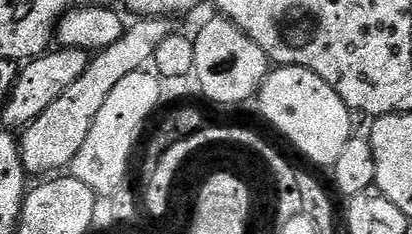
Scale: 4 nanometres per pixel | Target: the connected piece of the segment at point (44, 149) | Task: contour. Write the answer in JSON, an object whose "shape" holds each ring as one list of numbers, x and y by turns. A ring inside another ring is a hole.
{"shape":[[143,17,134,22,119,39,115,39,115,43,111,43,111,47,101,50,90,60,84,75,75,79,75,83,43,111,43,115,25,126,19,144,26,174,53,175,64,170,61,169,64,165,65,168,72,166,75,155,79,155,79,147,83,147,87,139,87,131,91,131,91,123,95,123,95,115,103,108,103,103,107,103,107,95,111,95,115,83,127,75,142,72,152,62,155,47,175,31,174,22,168,17]]}

